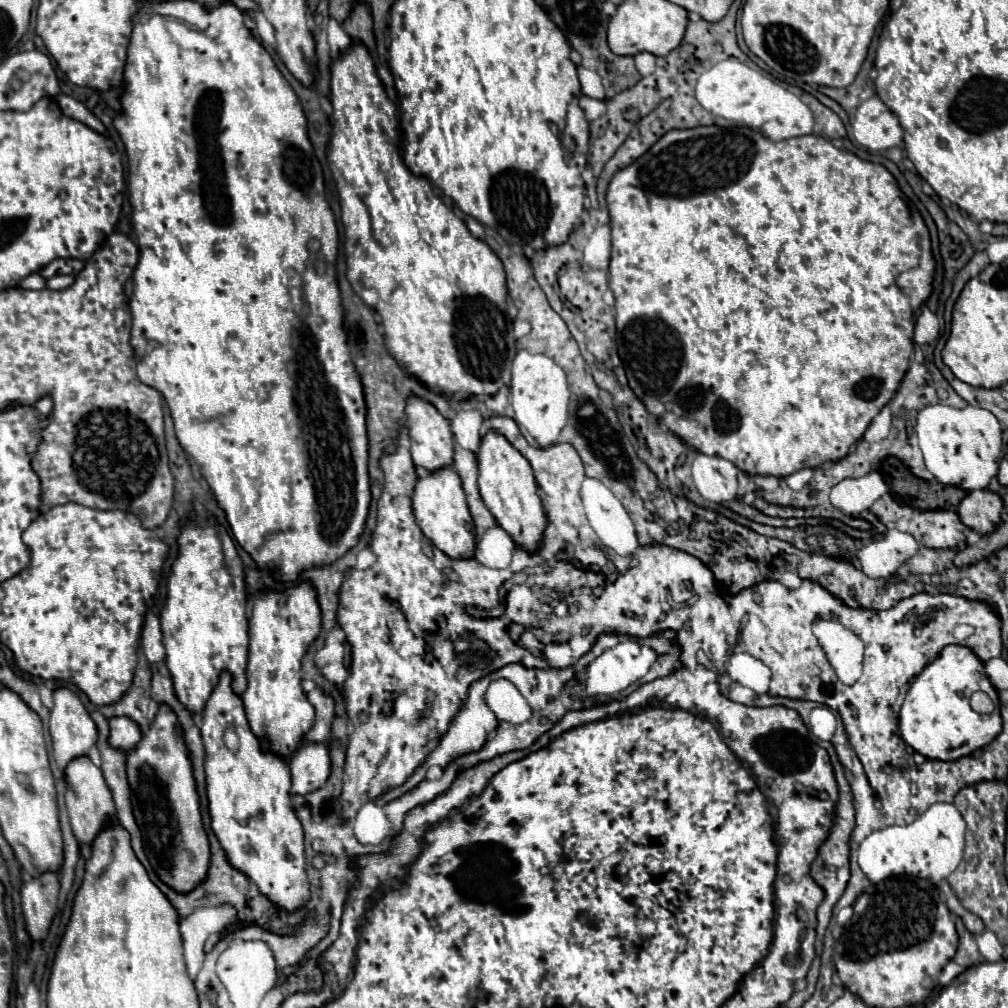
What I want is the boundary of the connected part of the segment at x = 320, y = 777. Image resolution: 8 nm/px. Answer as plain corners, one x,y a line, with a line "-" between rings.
304,743
290,759
290,795
308,795
324,787
330,775
330,753
320,743

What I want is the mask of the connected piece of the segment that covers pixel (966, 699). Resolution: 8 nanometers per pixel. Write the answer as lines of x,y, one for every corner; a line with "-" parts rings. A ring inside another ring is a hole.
946,645
932,663
928,663
916,681
910,685
900,709
900,737
918,753
930,759
954,761
988,745
1002,729
998,713
998,691
984,673
984,663
972,649
964,645
-
984,691
994,701
996,709
988,715
976,713
970,707
970,695

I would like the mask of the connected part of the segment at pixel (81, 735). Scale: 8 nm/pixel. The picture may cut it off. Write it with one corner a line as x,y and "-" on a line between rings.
58,687
52,691
52,697
54,697
54,707
50,711
50,721
48,721
48,729
52,735
52,753
54,753
58,767
66,769
66,765
76,755
84,755
96,743
98,731
86,711
86,707
82,705
82,701
78,699
78,695
74,691
70,691
68,687

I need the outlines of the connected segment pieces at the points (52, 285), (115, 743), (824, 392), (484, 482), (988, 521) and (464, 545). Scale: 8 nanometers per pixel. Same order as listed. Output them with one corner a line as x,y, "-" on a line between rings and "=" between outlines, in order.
56,275
46,282
46,287
52,290
62,290
72,285
75,278
64,278
64,275
=
110,717
108,725
110,725
110,737
108,737
110,747
130,751
138,745
142,731
130,717
=
694,127
694,129
672,129
664,137
660,137
648,153
644,153
640,159
636,159
632,165
626,169
620,169
608,187
608,211
610,211
610,227
612,227
612,257
610,257
610,289
616,297
616,345
620,359
626,369
628,383
636,397
644,403
650,415
660,419
672,433
676,433
680,439
684,439
688,445
692,445
700,453
708,455
718,455
728,461
732,461
740,471
748,475
774,475
774,477
786,477
792,475
804,467
816,469
822,467
826,461
840,461
848,455
848,449
852,443
860,441
864,431
868,429
870,421
880,413
880,409
894,397
896,389
900,387
906,371
908,371
908,359
914,351
912,335
914,335
914,323
920,315
920,305
924,305
932,293
932,279
936,273
936,261
932,255
930,247
930,233
928,227
924,225
922,217
912,213
896,179
892,173
878,163
864,161
856,157
850,151
836,149
828,139
818,137
818,135
804,135
804,137
794,137
794,139
784,139
784,141
770,141
762,133
752,131
748,127
732,127
732,129
722,129
722,127
=
494,429
480,439
476,463
478,463
478,487
482,501
496,517
498,525
514,539
516,545
534,551
542,543
546,515
542,509
542,501
536,493
538,483
534,479
534,471
530,463
522,457
518,449
512,447
512,443
504,435
500,435
=
990,489
970,491
962,499
958,507
958,515
966,527
978,531
980,535
988,535
1000,523
1002,507
1004,507
1004,501
=
444,467
424,477
418,477
414,495
412,495
412,509
414,509
418,527
438,549
442,549
448,557
454,557
454,559
472,557
474,545
476,545
474,521
468,511
468,503
462,491
460,477
452,467

